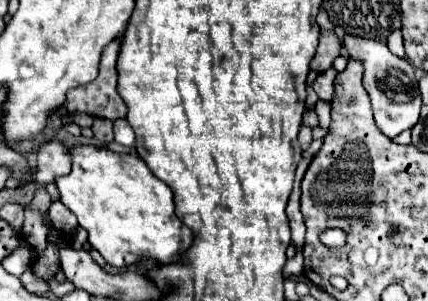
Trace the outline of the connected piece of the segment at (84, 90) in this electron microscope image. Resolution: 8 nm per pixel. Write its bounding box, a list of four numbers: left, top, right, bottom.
[63,36,125,120]

